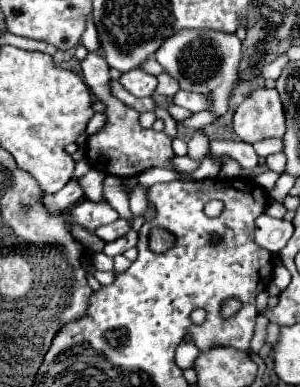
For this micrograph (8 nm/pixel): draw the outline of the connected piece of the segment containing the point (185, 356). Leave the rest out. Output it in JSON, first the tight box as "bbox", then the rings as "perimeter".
{"bbox":[176,336,198,368],"perimeter":[[[186,336],[186,338],[180,342],[180,346],[176,348],[176,364],[178,364],[180,368],[192,368],[192,362],[196,360],[196,356],[198,356],[196,344],[194,344],[192,338]]]}

